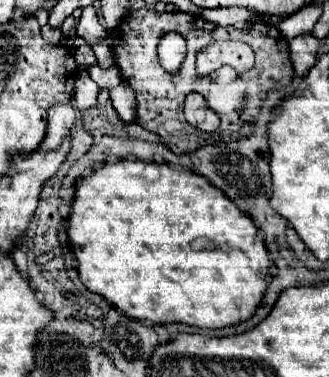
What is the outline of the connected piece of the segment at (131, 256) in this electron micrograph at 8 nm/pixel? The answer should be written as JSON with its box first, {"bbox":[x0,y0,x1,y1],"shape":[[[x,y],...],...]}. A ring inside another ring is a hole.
{"bbox":[69,161,271,329],"shape":[[[117,161],[117,163],[105,163],[101,169],[93,171],[93,175],[81,179],[81,183],[77,185],[75,191],[75,201],[73,201],[73,211],[69,217],[69,241],[73,247],[73,253],[79,261],[79,277],[83,281],[83,285],[105,297],[111,305],[115,305],[117,309],[121,309],[127,317],[133,317],[137,321],[151,321],[151,323],[187,323],[187,325],[195,325],[195,327],[203,327],[203,329],[221,329],[221,327],[229,327],[229,325],[239,325],[247,319],[253,317],[253,313],[257,311],[257,307],[263,305],[263,297],[265,297],[265,289],[267,289],[267,271],[271,267],[271,259],[269,259],[269,251],[263,243],[259,235],[259,229],[255,227],[255,223],[251,221],[251,217],[247,213],[243,213],[231,199],[227,199],[223,195],[223,191],[217,191],[217,187],[213,187],[205,177],[183,169],[177,171],[173,167],[169,167],[167,163],[163,163],[159,167],[159,179],[157,181],[147,181],[145,177],[145,161]]]}

